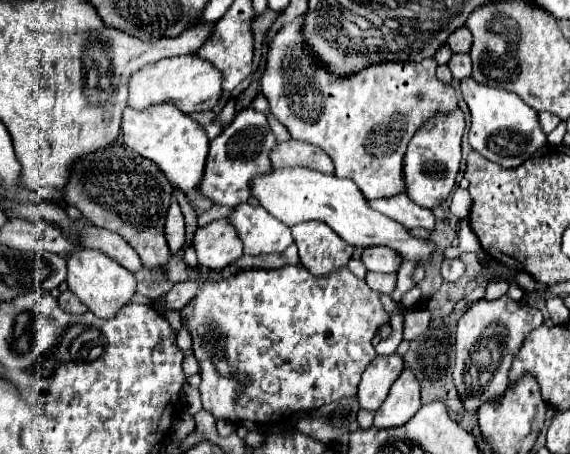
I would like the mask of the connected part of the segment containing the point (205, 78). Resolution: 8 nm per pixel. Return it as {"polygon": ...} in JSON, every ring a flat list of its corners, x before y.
{"polygon":[[197,55,161,59,157,63,145,65,129,79,129,105,135,109,145,109,147,105,157,101,169,101,175,107,183,109,183,113,211,111,221,97,223,97,223,81,219,69,215,69,211,61,201,59]]}

